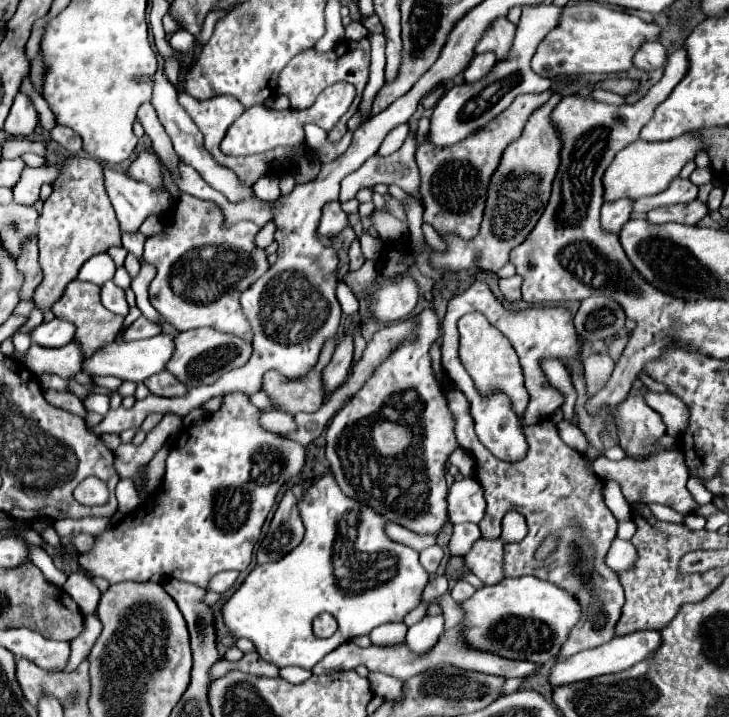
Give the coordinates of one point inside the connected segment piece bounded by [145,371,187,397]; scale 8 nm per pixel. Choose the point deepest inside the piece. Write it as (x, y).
(157, 384)

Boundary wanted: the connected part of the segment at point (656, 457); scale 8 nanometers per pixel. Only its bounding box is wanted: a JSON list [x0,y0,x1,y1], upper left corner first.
[593,449,697,513]

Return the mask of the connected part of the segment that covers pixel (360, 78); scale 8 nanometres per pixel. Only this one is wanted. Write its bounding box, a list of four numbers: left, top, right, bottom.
[279,41,371,141]

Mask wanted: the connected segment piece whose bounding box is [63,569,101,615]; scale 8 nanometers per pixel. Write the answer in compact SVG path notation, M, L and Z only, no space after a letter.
M77 569L67 577L67 581L63 585L63 591L73 597L73 601L79 605L79 609L85 615L95 613L101 593L99 591L91 591L91 577L83 569Z

